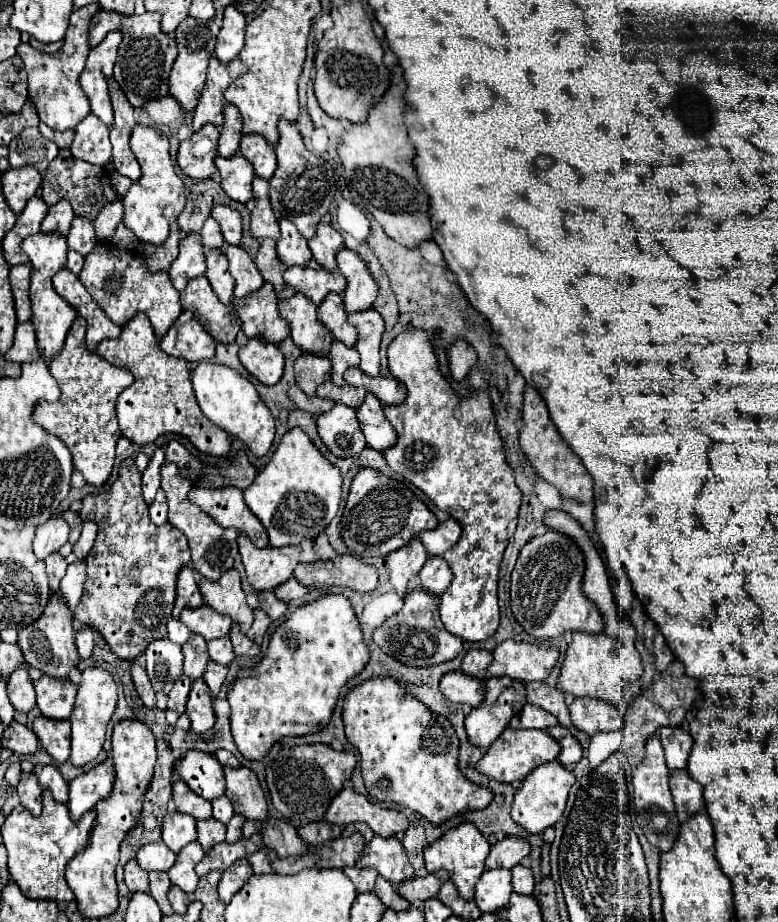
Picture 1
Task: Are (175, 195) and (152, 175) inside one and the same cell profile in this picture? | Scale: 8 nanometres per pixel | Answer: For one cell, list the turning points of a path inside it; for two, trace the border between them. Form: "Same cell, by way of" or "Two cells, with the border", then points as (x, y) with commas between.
Same cell, by way of (171, 198)

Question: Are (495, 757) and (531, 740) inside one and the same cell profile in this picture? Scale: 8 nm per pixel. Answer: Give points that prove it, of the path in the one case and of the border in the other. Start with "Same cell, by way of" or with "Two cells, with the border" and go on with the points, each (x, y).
Same cell, by way of (512, 748)

